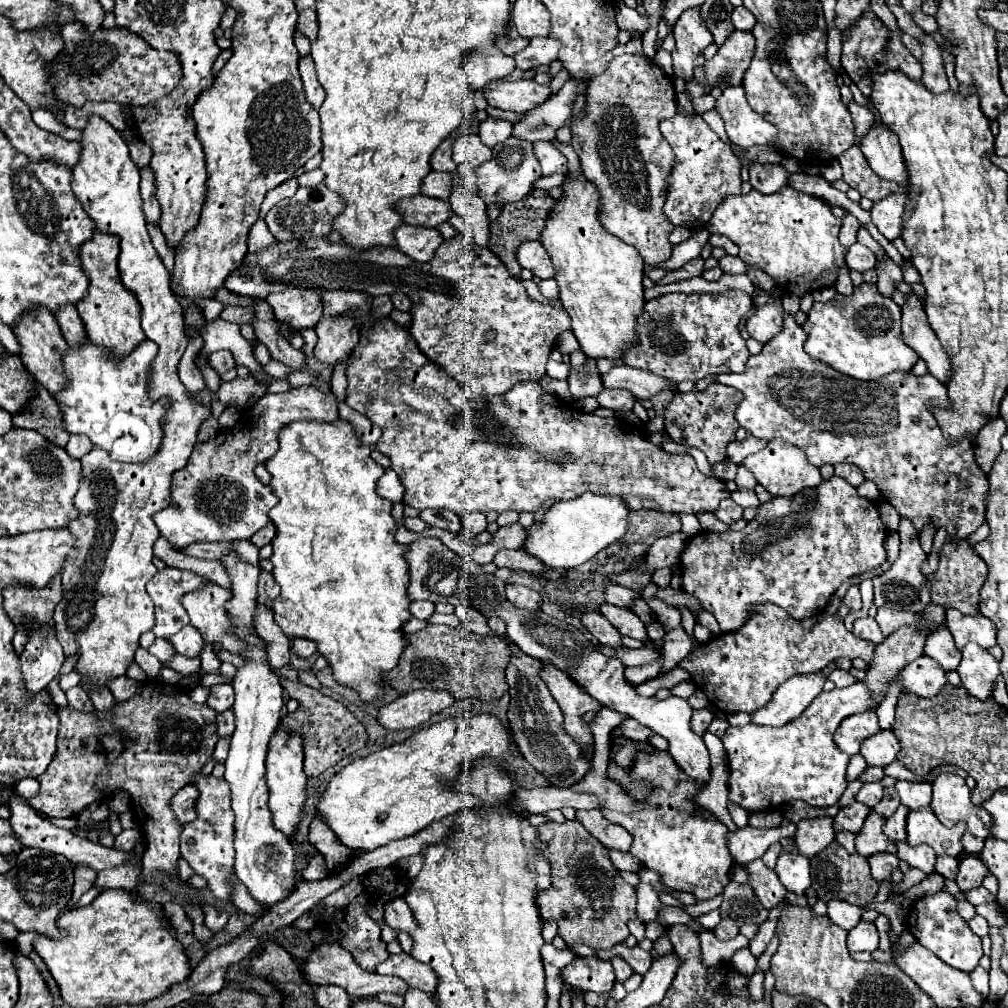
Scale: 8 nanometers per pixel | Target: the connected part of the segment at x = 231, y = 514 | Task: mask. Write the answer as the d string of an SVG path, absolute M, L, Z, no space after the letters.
M315 386L293 388L285 394L265 394L251 408L243 410L241 420L233 428L221 430L205 444L195 444L187 466L173 476L169 508L155 514L161 536L165 536L175 550L193 542L233 542L251 538L269 522L267 514L277 504L273 490L257 480L253 468L275 454L279 430L295 420L331 422L337 416L335 394L325 394Z

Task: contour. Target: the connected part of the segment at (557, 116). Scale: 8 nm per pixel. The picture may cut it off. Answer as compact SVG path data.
M567 80L565 86L545 100L539 108L523 114L523 118L513 124L513 136L527 142L537 140L553 140L557 128L561 128L567 120L571 120L571 100L575 98L577 80Z

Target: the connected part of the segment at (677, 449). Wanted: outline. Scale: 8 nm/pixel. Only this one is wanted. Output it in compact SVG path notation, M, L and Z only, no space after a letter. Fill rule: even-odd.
M665 431L661 432L662 436L664 437L663 443L661 447L667 453L670 454L688 454L687 450L685 449L684 445L677 444L670 439L668 434Z

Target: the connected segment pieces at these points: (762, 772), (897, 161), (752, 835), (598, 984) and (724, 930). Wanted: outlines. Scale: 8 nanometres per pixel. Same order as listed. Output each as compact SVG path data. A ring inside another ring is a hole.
M857 682L843 690L821 692L799 718L781 728L755 724L729 728L723 736L729 758L729 800L747 812L759 812L771 806L779 808L791 800L803 800L815 808L833 806L847 788L845 768L849 762L849 756L835 746L833 734L841 720L865 712L871 706L871 690L863 682ZM777 796L789 796L789 800Z
M873 124L861 138L859 148L877 176L883 180L895 180L907 188L907 170L899 140L885 124Z
M785 822L779 828L737 828L727 836L727 848L737 864L753 862L761 858L771 844L777 844L781 838L791 838L795 834L795 824Z
M575 956L575 960L561 970L561 978L575 992L591 990L597 994L605 994L605 992L611 992L611 988L615 984L615 974L613 974L611 962L603 962L599 958Z
M729 882L723 890L723 904L719 908L721 922L715 926L715 936L719 940L729 940L739 934L739 928L746 923L757 925L767 920L769 910L759 904L753 888L749 884Z

